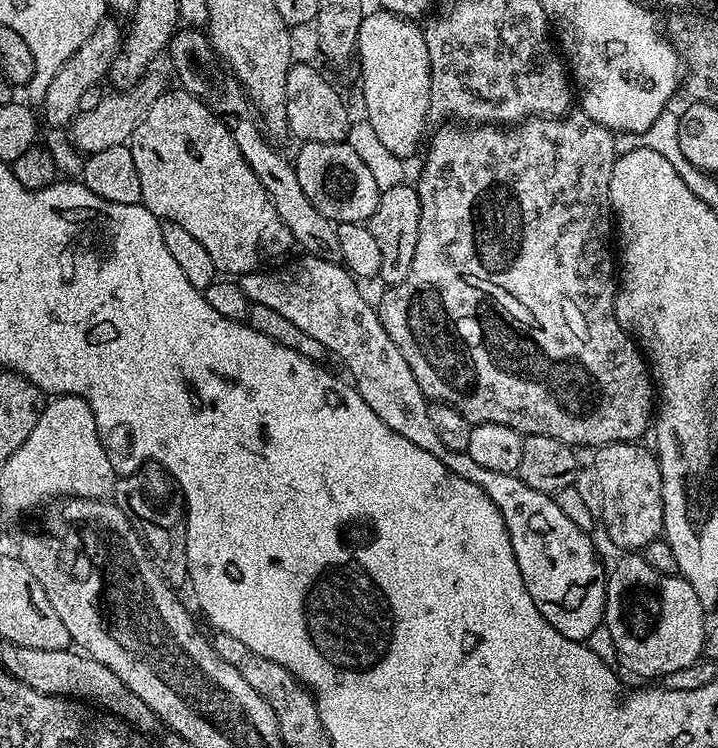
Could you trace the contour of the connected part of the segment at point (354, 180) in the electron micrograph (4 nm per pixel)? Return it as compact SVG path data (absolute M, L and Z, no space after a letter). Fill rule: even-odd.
M304 142L299 147L294 155L294 167L306 198L314 202L314 210L318 210L318 214L326 214L326 218L336 224L362 224L368 221L374 210L378 210L381 190L369 167L349 144Z

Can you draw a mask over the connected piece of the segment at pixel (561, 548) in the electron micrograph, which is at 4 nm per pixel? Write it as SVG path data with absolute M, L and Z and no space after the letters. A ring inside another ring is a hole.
M307 254L301 257L285 268L269 267L244 273L238 280L240 289L252 304L278 310L282 318L306 330L310 338L318 338L329 353L336 352L337 358L348 367L351 383L362 402L366 402L366 406L370 406L394 434L402 434L402 438L414 442L414 446L422 446L426 454L434 454L434 458L441 460L449 472L456 472L458 478L480 485L490 502L498 506L506 522L518 570L522 570L526 590L530 598L534 598L534 606L542 610L542 618L546 618L558 634L571 640L587 641L604 619L606 568L596 557L593 537L574 526L574 522L558 510L549 493L526 486L519 475L486 470L486 466L472 463L467 451L448 449L438 438L438 429L430 420L430 401L422 386L418 386L414 370L410 370L406 358L402 358L402 350L390 342L390 334L386 334L382 326L379 311L368 305L367 298L360 293L361 285L352 273L343 263L326 262Z

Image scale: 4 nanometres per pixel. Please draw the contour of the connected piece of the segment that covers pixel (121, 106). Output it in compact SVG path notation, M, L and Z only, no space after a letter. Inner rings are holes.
M149 70L145 72L143 78L138 83L132 85L131 88L113 91L113 96L112 93L106 94L102 98L102 102L98 102L98 107L95 110L86 110L77 115L70 125L70 139L81 153L91 154L98 150L107 150L109 146L128 144L131 141L134 130L138 130L138 122L142 122L142 118L146 118L146 110L150 110L150 106L154 106L154 102L158 102L158 98L164 95L166 91L164 76L156 71Z

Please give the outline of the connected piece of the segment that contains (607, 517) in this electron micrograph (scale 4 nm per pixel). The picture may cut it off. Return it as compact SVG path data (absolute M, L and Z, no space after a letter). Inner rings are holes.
M625 442L623 444L604 444L595 449L594 467L598 478L602 478L602 528L608 531L608 536L617 544L620 550L642 550L652 540L661 539L664 530L664 503L662 502L662 474L656 453L651 447L643 448L640 442Z

